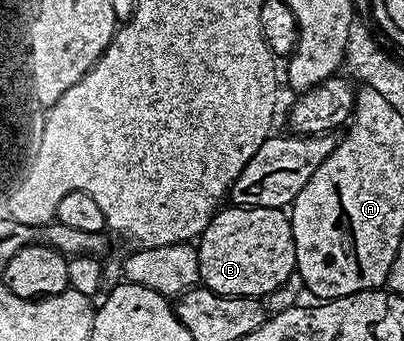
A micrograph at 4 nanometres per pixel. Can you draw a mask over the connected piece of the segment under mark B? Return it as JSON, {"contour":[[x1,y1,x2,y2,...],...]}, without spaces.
{"contour":[[225,206,216,212,212,222,199,235,198,250,199,282,219,295,267,297,296,269,292,220,279,207]]}

